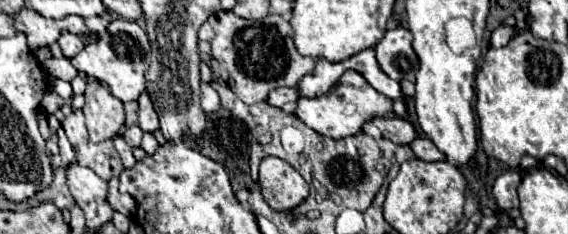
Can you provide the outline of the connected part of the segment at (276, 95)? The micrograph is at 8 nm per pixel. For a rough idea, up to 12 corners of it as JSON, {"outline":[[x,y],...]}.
{"outline":[[292,88],[272,90],[268,102],[272,106],[282,106],[286,102],[296,102],[300,92]]}

